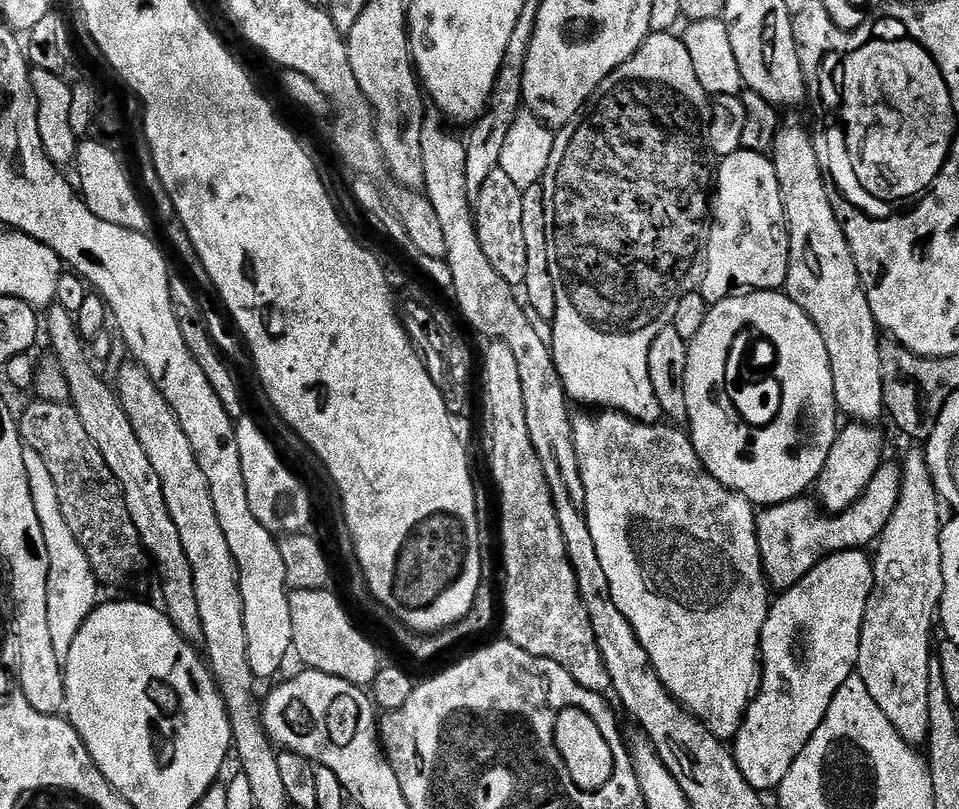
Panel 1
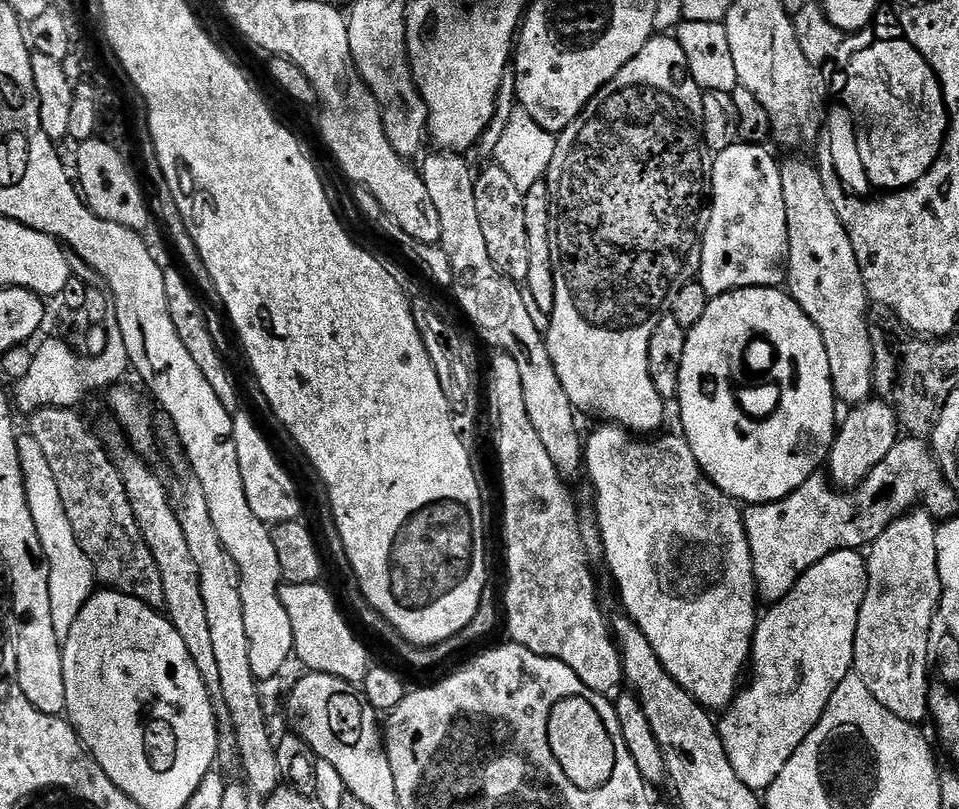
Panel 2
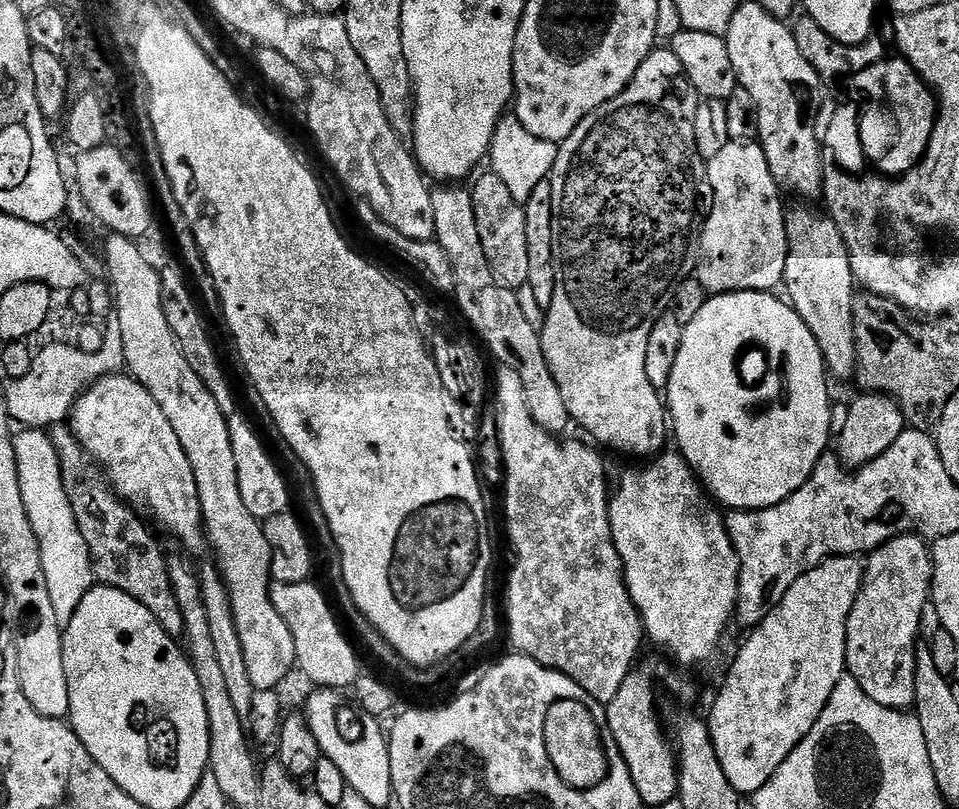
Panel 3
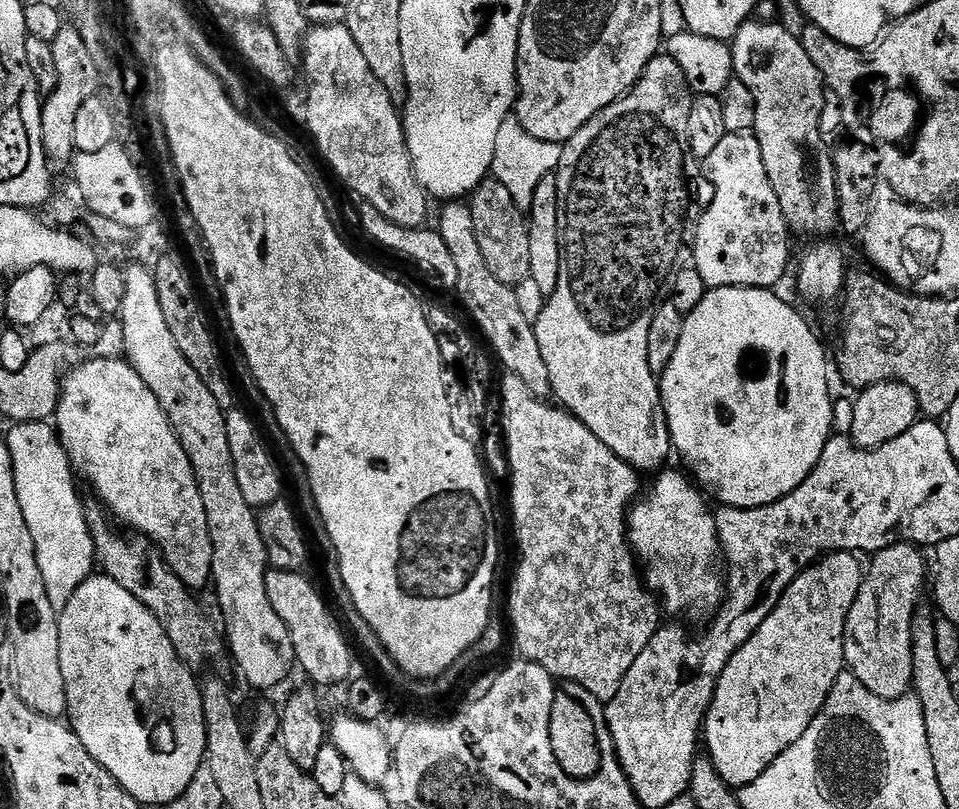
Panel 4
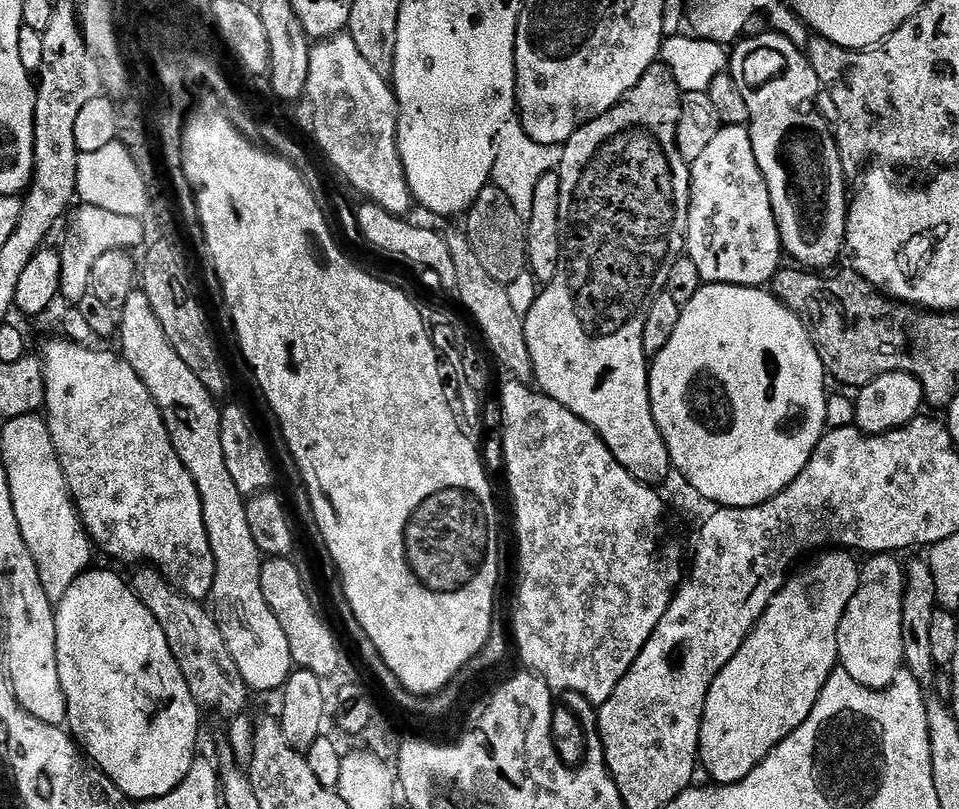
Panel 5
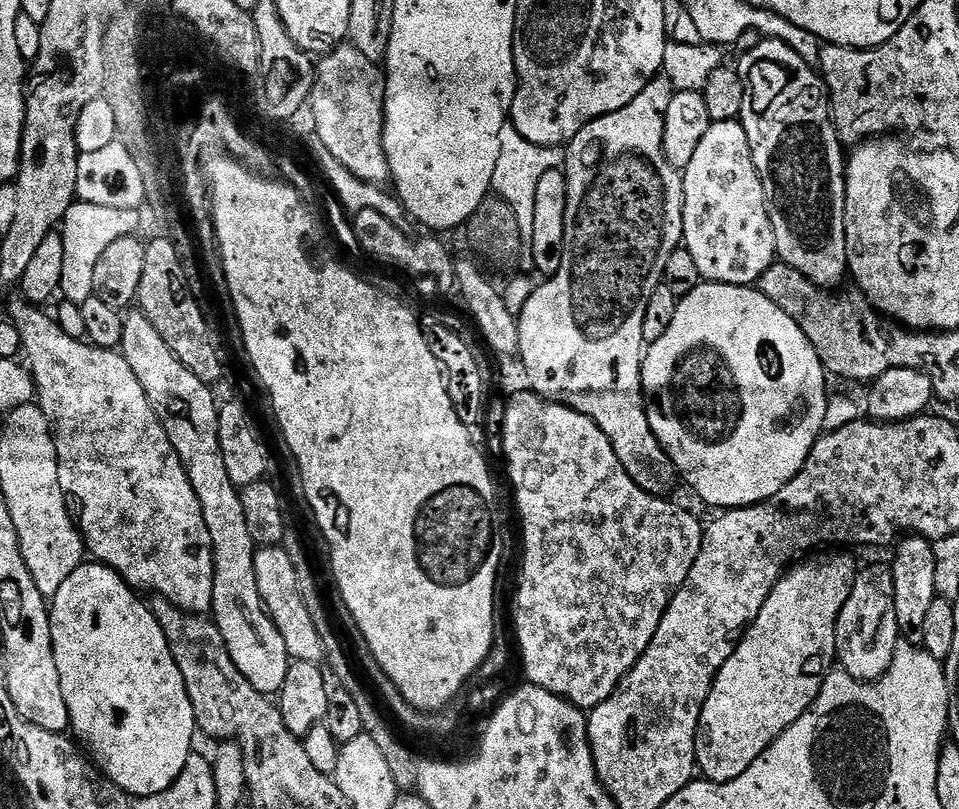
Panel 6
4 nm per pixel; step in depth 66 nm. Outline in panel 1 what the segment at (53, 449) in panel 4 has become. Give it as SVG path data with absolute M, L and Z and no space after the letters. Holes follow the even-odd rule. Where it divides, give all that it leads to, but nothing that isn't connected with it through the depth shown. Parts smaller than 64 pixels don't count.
M25 447L24 461L30 482L30 494L34 498L34 514L38 514L38 522L42 522L42 538L46 538L46 551L50 554L50 578L46 602L50 639L54 645L54 654L58 654L58 658L63 662L70 654L70 645L74 643L78 630L82 630L82 622L86 622L86 618L98 603L96 597L98 581L90 566L90 558L86 558L86 550L78 546L78 538L74 538L70 526L66 526L66 518L62 518L54 478L46 470L41 455L34 449Z

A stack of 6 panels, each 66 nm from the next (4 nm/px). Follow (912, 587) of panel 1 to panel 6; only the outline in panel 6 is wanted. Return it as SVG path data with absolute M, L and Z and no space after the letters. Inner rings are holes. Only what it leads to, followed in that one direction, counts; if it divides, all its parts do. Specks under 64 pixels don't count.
M887 563L861 567L856 573L854 590L838 614L836 627L836 655L839 667L856 680L871 682L879 680L892 665L894 650L901 643L898 618L894 604L894 578Z

